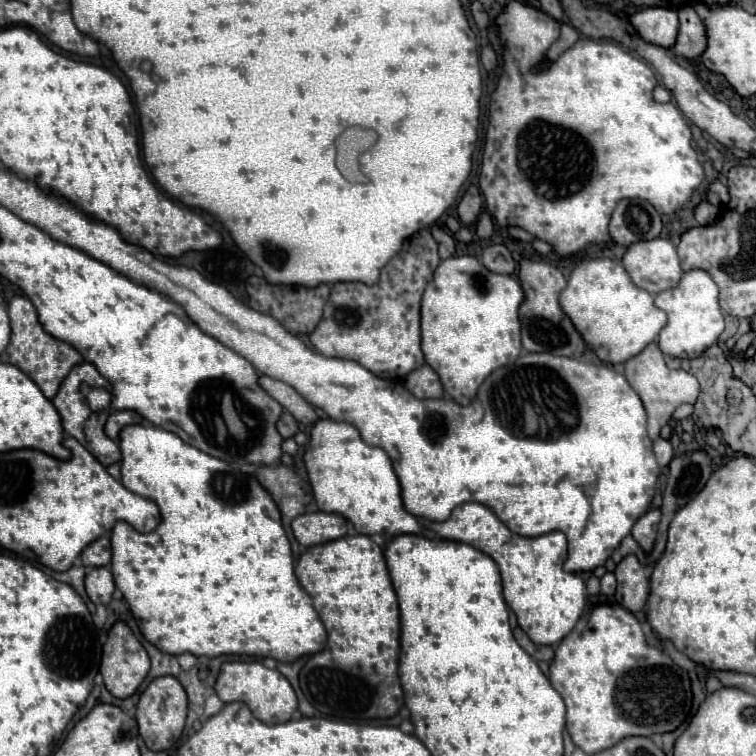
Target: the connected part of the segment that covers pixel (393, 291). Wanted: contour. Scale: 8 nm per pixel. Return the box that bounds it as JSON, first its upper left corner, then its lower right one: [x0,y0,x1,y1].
[309,229,439,379]

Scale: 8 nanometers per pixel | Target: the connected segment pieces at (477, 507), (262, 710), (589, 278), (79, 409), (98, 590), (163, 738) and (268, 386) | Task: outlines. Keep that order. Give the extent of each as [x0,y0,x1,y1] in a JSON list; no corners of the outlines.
[[437,503,586,645],[215,661,297,723],[559,259,667,365],[55,363,121,467],[85,567,115,605],[135,675,187,751],[259,375,319,425]]

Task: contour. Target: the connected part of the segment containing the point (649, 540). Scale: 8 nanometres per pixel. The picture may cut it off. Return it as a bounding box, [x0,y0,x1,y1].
[631,511,661,553]

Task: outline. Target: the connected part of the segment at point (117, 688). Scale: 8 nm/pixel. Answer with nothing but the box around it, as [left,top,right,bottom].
[99,621,151,699]

